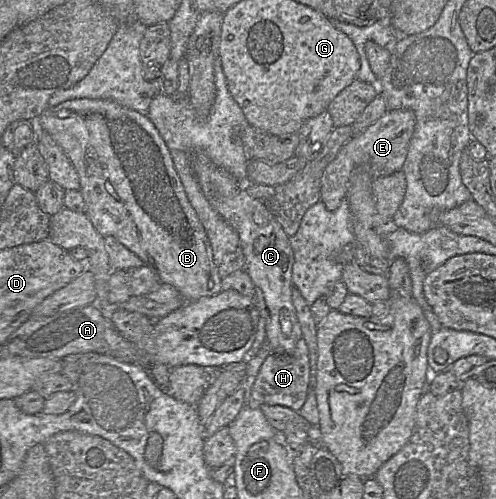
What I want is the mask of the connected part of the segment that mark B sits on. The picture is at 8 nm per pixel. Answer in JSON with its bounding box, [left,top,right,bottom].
[36,98,222,302]

